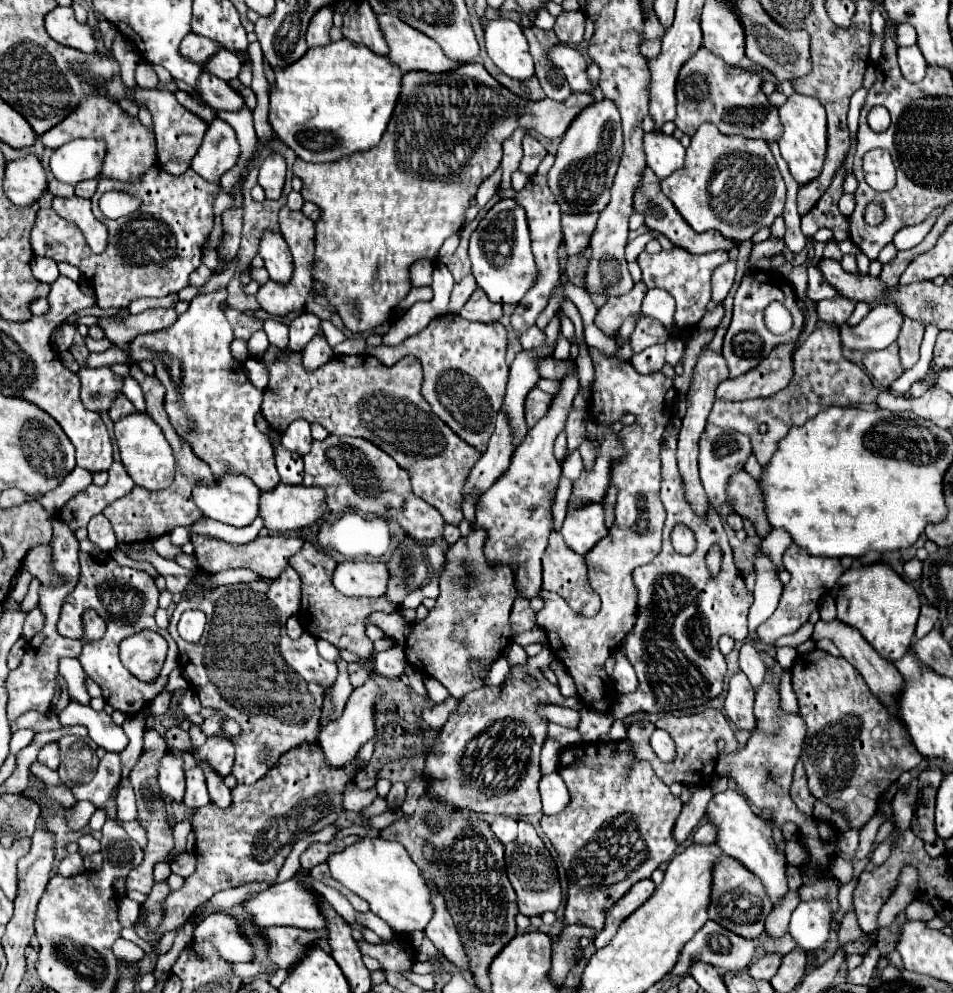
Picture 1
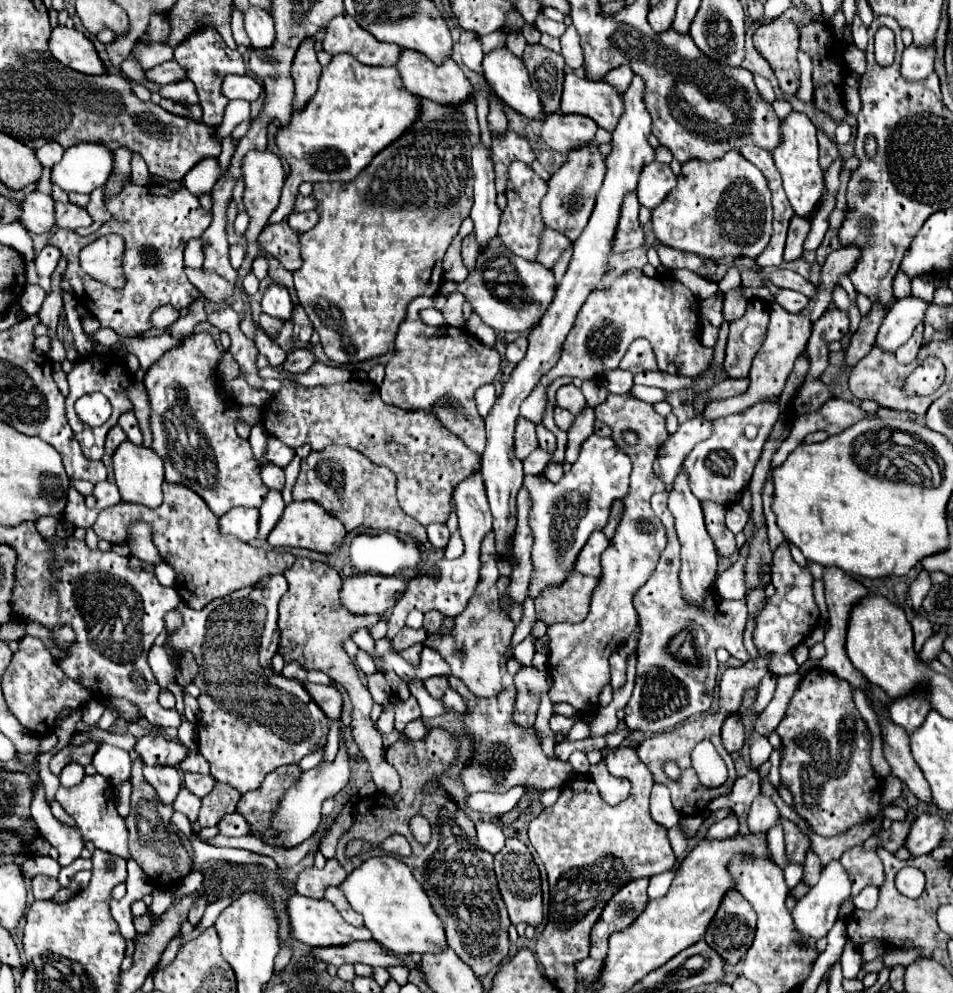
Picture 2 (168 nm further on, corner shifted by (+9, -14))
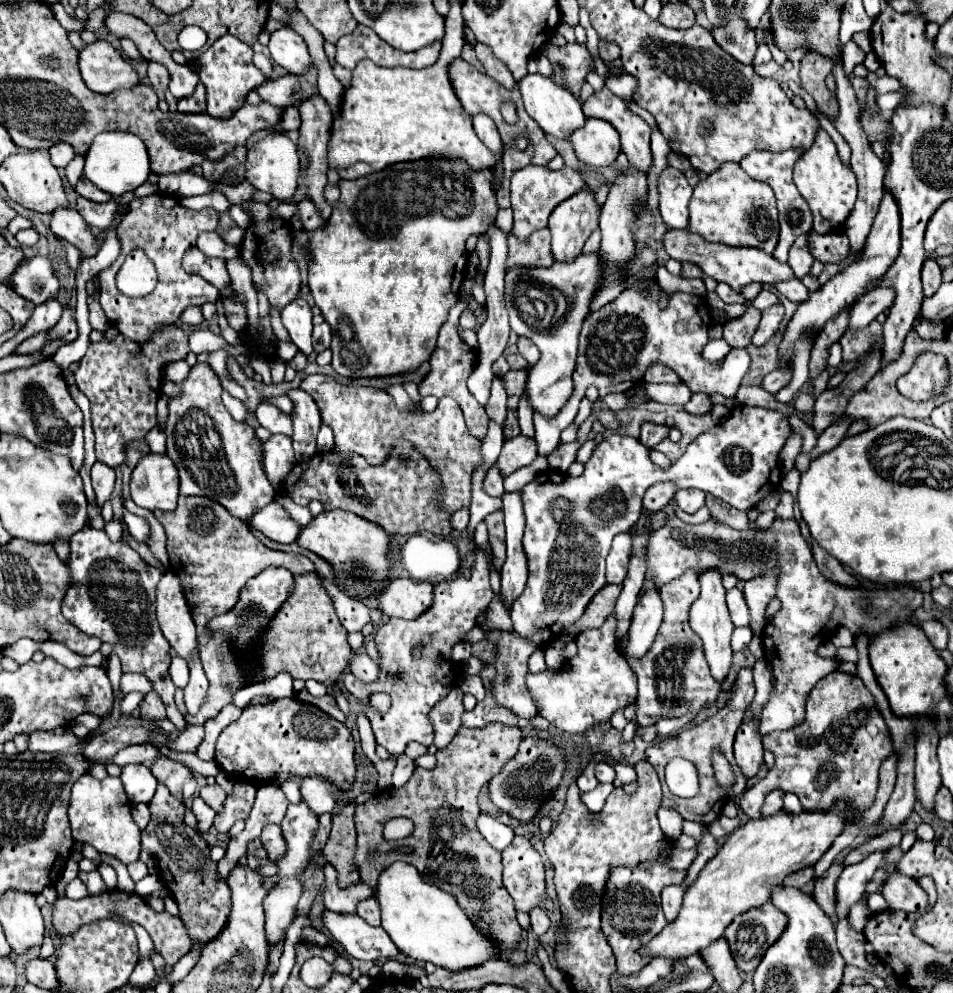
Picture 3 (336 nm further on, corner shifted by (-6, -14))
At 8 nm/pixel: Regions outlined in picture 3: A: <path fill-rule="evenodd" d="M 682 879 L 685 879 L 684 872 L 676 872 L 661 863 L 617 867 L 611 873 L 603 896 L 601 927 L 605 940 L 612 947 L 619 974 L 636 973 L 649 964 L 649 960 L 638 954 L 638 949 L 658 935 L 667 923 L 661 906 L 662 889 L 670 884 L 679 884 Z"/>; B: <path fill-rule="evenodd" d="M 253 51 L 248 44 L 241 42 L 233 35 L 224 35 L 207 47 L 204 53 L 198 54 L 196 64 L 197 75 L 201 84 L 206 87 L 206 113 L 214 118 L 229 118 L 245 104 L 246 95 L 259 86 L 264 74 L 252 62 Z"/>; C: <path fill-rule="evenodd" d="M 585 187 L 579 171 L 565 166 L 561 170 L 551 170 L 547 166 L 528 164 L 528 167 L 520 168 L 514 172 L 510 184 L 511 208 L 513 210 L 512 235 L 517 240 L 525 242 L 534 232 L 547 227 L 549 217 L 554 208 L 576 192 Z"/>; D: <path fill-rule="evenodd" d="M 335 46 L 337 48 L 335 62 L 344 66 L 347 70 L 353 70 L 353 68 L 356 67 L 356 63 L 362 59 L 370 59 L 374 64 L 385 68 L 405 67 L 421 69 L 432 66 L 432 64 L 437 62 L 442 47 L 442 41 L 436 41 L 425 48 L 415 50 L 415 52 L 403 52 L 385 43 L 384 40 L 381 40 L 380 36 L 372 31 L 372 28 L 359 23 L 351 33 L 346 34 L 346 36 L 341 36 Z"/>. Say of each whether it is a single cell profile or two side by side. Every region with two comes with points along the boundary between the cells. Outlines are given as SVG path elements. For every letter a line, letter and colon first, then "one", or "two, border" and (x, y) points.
A: one
B: one
C: one
D: one

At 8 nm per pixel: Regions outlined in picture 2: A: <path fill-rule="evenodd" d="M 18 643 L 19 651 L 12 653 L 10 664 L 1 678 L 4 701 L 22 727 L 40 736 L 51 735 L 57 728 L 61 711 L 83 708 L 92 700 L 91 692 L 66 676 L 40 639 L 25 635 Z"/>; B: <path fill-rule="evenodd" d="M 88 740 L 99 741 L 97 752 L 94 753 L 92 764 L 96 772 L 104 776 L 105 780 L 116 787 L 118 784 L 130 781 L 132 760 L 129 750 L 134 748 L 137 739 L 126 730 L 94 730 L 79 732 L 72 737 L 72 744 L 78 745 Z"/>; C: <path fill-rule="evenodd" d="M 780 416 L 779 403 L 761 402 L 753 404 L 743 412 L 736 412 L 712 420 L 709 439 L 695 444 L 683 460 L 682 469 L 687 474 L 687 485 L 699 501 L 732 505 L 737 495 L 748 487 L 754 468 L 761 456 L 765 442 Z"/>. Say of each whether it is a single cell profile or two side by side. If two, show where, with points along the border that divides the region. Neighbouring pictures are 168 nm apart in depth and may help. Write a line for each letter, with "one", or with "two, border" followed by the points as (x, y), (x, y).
A: one
B: two, border (100, 743), (107, 742), (128, 751)
C: one

